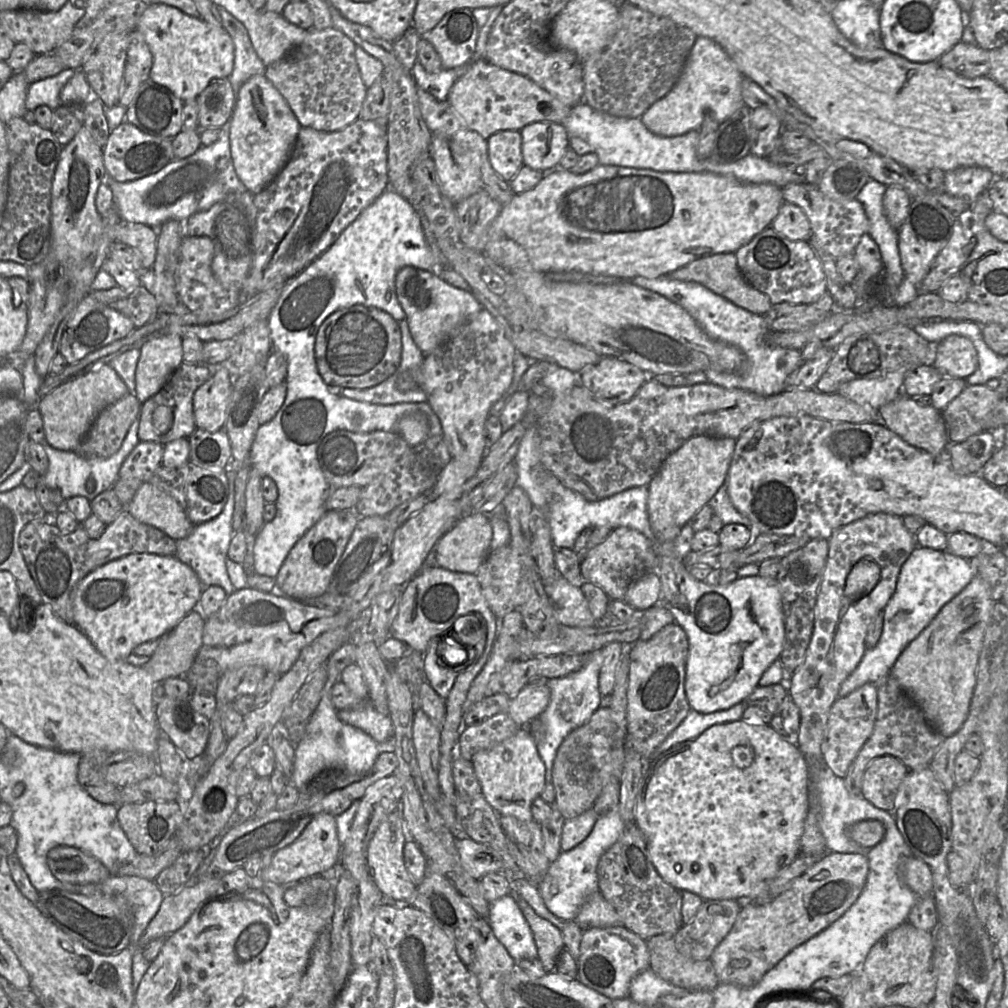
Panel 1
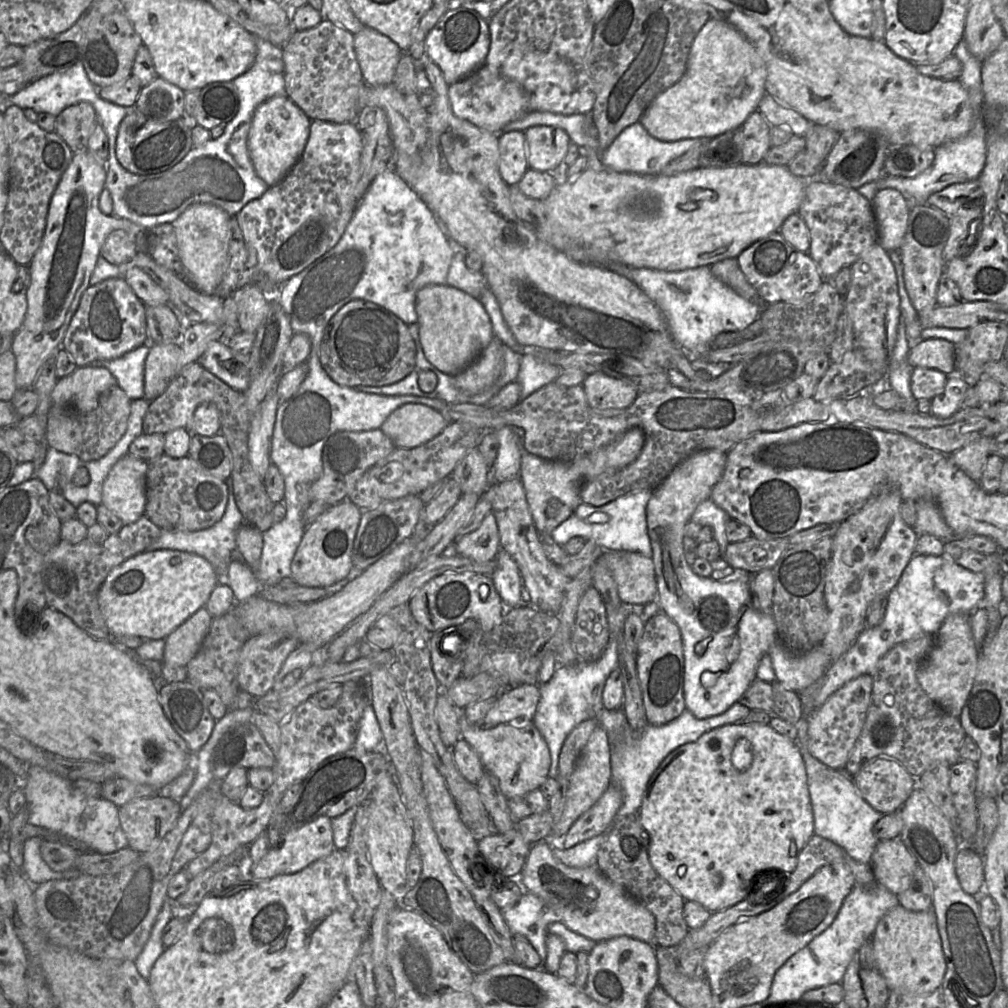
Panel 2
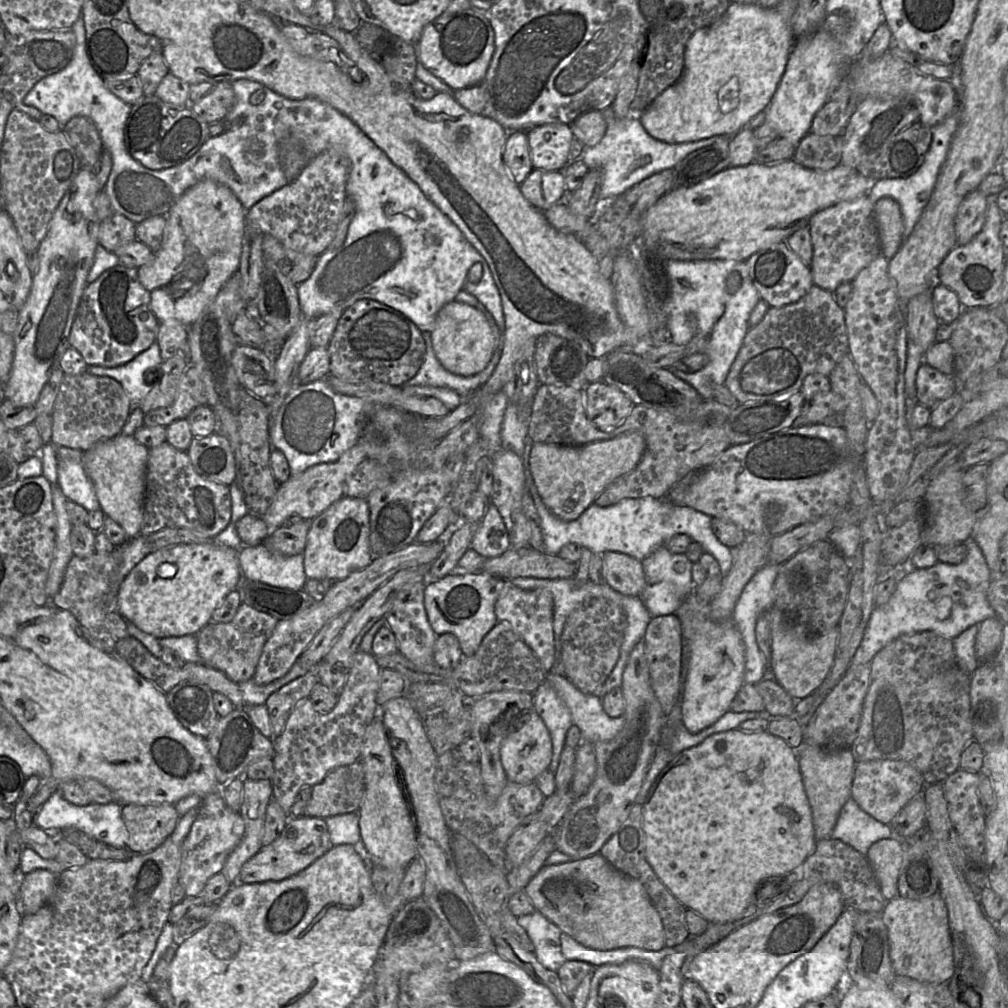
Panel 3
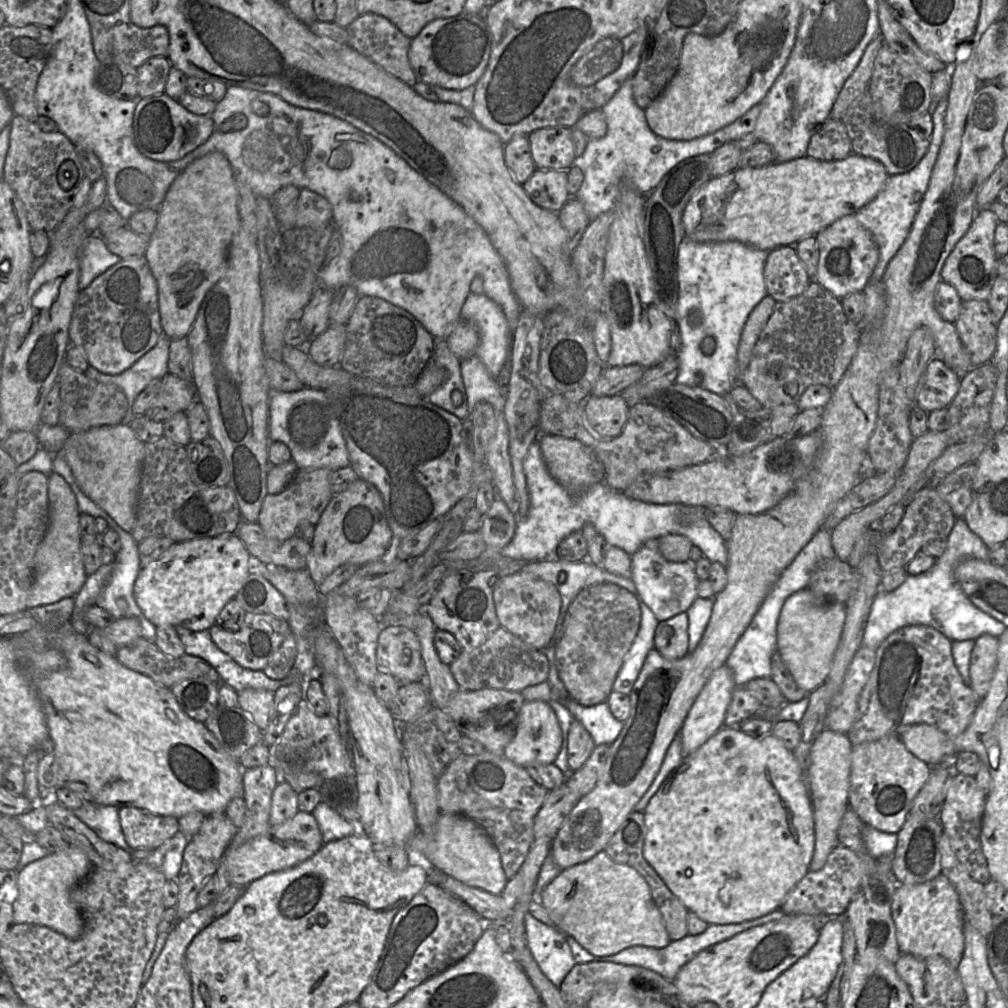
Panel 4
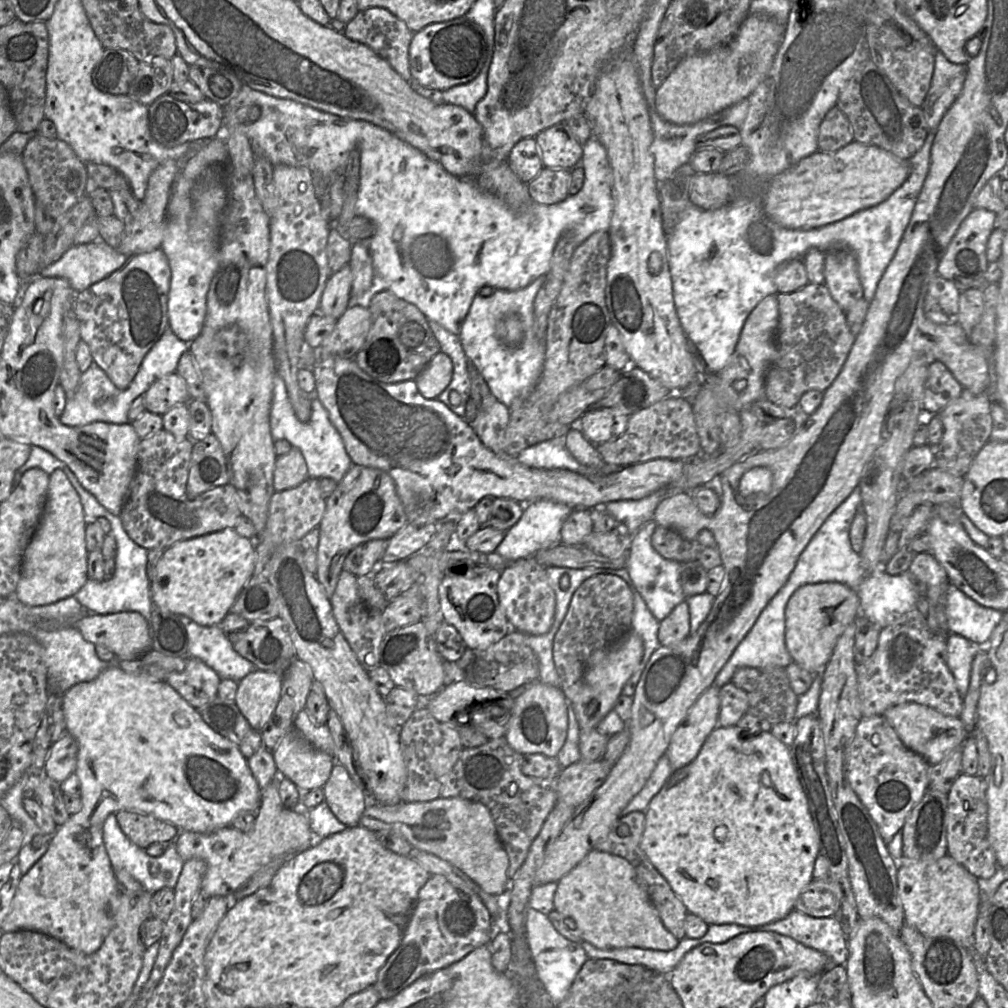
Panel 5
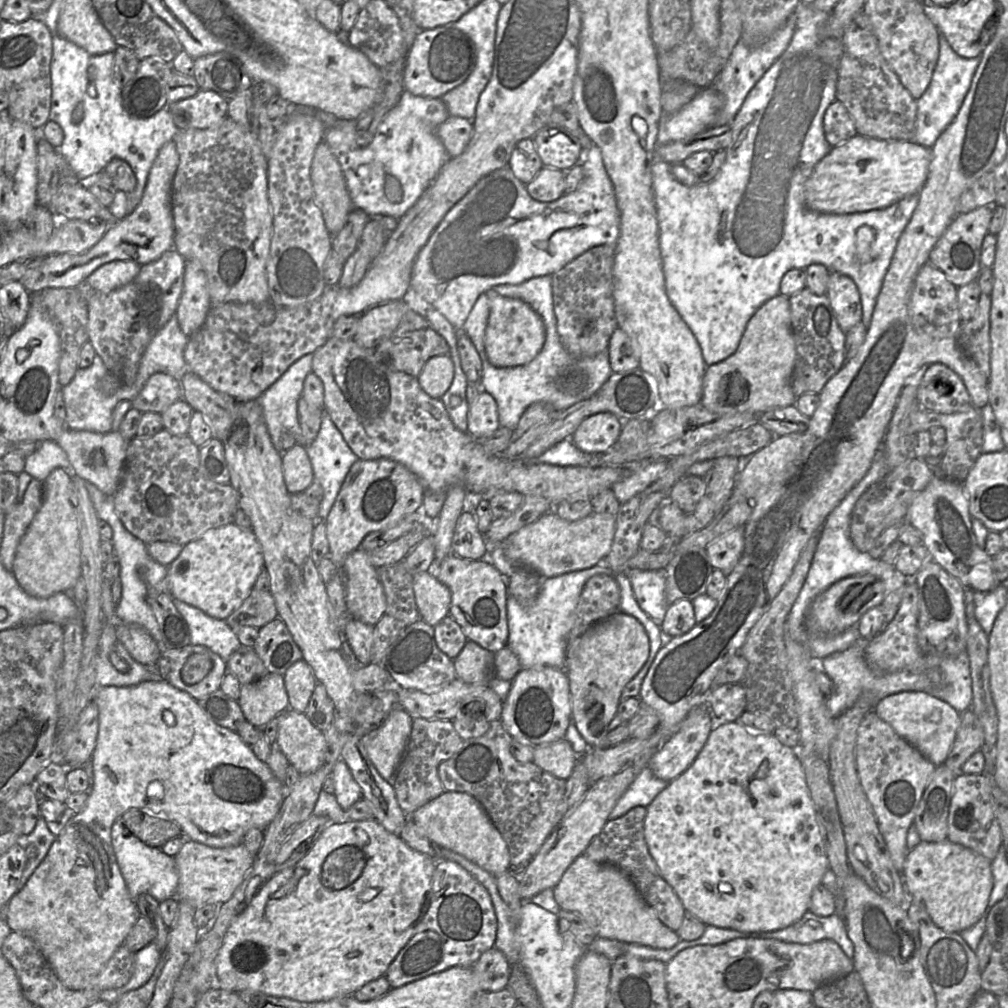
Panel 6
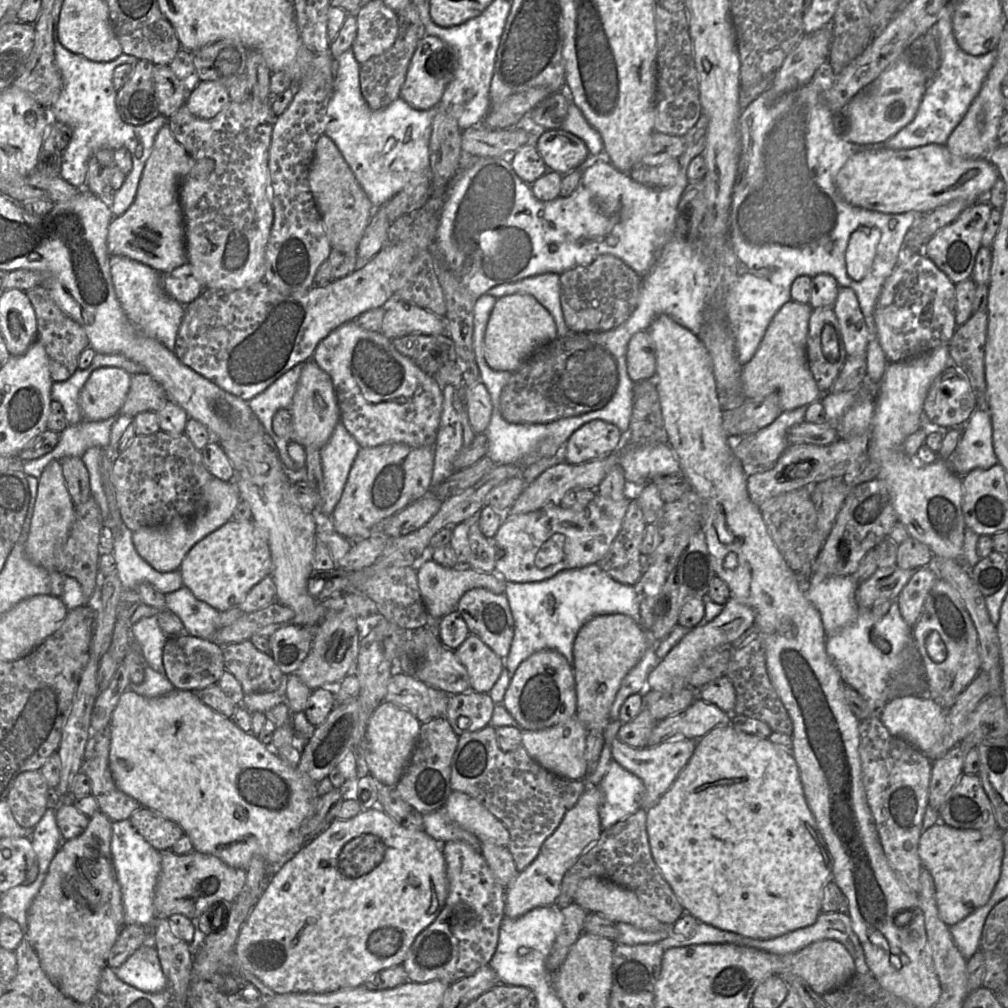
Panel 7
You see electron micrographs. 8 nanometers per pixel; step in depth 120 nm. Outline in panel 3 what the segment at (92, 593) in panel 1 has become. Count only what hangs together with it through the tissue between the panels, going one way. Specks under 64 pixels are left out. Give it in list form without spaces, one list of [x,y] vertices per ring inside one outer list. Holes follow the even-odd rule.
[[[178,544],[148,554],[126,576],[117,594],[117,610],[126,621],[157,639],[197,635],[225,597],[236,590],[242,572],[239,552],[220,544]]]

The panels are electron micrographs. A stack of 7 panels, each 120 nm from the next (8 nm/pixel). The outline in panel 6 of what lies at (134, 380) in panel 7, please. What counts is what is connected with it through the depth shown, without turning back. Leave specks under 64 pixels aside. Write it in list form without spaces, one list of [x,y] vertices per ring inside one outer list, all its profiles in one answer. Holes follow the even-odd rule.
[[[167,373],[151,375],[141,391],[131,402],[131,407],[140,412],[162,413],[174,402],[182,398],[179,378]]]

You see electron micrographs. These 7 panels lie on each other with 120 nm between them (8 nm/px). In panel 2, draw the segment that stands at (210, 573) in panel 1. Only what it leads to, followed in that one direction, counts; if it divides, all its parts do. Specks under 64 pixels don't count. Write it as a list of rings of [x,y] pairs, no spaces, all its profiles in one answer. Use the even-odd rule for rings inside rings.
[[[225,479],[228,488],[228,501],[223,517],[215,525],[197,531],[182,529],[162,530],[160,536],[146,549],[154,550],[179,550],[197,554],[208,560],[217,573],[219,584],[228,584],[228,567],[232,561],[232,551],[237,548],[236,534],[244,522],[234,498],[232,479]]]

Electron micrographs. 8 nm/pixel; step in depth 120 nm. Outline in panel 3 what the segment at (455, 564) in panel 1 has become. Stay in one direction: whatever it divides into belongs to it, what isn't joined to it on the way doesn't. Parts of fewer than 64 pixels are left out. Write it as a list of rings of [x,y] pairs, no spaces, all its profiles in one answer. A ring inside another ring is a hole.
[[[494,504],[487,506],[470,548],[485,558],[503,554],[511,547],[505,523]]]

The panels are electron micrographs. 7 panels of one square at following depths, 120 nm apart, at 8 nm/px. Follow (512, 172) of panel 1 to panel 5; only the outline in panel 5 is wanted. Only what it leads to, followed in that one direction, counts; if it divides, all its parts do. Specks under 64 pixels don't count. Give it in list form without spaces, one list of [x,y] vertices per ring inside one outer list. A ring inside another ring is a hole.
[[[528,137],[517,142],[511,149],[507,162],[522,182],[527,184],[533,180],[543,168],[535,138]]]

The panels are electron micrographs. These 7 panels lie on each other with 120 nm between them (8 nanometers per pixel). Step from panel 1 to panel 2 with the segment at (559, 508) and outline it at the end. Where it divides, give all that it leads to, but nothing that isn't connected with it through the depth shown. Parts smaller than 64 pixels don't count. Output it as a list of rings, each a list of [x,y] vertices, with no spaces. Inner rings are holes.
[[[638,491],[626,494],[600,507],[582,502],[568,519],[552,531],[550,536],[561,546],[564,546],[572,538],[580,536],[586,540],[593,540],[606,551],[636,552],[652,558],[646,517],[650,496],[650,491]]]

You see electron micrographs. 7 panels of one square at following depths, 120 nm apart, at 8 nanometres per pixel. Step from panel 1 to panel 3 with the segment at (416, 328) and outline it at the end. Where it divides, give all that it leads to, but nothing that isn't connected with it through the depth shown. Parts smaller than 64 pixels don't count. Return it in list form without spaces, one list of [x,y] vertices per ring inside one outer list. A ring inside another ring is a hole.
[[[456,300],[439,310],[430,336],[438,361],[447,371],[460,376],[472,376],[483,371],[500,345],[502,351],[500,329],[482,310]]]

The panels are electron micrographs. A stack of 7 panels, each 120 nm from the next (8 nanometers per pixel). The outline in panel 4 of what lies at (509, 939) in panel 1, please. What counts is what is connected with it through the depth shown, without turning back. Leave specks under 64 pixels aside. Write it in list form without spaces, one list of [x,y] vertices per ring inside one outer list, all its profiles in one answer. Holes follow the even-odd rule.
[[[530,913],[525,914],[527,945],[543,974],[560,988],[566,975],[577,964],[566,936]]]

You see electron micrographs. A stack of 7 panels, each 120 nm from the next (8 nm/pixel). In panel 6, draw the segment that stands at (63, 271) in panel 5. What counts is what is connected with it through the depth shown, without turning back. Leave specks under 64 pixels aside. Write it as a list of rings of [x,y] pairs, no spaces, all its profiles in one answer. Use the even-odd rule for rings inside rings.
[[[113,260],[96,268],[85,282],[93,289],[108,293],[131,282],[141,265],[131,260]]]

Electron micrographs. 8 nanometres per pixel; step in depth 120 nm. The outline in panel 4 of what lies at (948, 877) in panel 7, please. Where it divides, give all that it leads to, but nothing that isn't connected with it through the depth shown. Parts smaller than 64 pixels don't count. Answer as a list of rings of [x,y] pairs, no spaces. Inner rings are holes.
[[[943,874],[920,884],[897,884],[891,903],[891,915],[901,953],[919,958],[938,955],[952,968],[958,969],[965,947],[965,916],[958,893]]]

